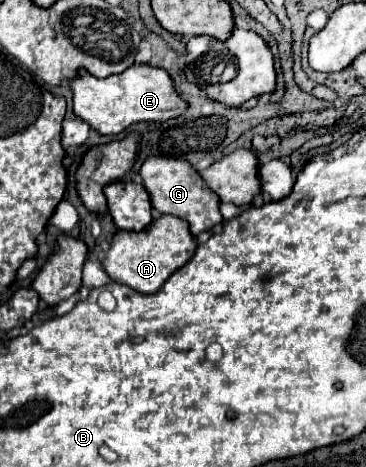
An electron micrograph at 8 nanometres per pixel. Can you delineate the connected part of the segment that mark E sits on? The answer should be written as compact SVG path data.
M131 65L127 71L105 79L97 79L81 69L71 89L75 115L101 135L119 135L135 123L165 123L189 109L187 101L175 91L171 75L153 65Z

